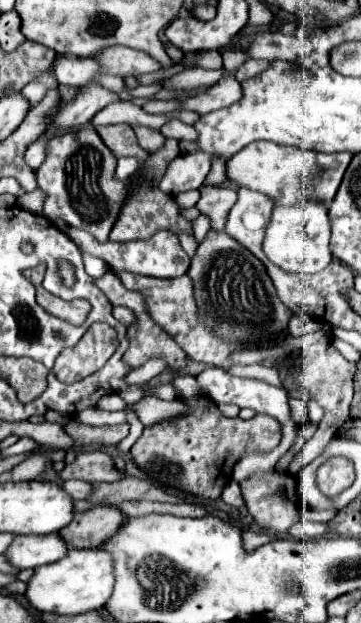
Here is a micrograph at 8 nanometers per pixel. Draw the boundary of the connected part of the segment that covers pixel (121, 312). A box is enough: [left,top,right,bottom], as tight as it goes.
[113,307,135,327]

